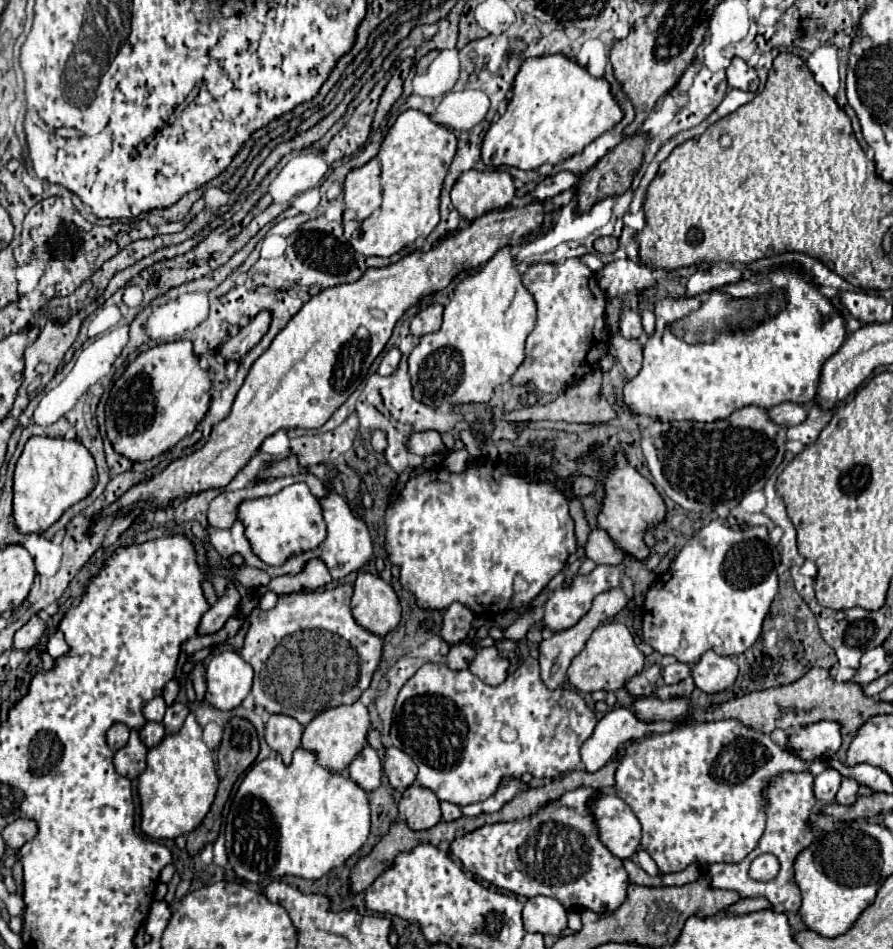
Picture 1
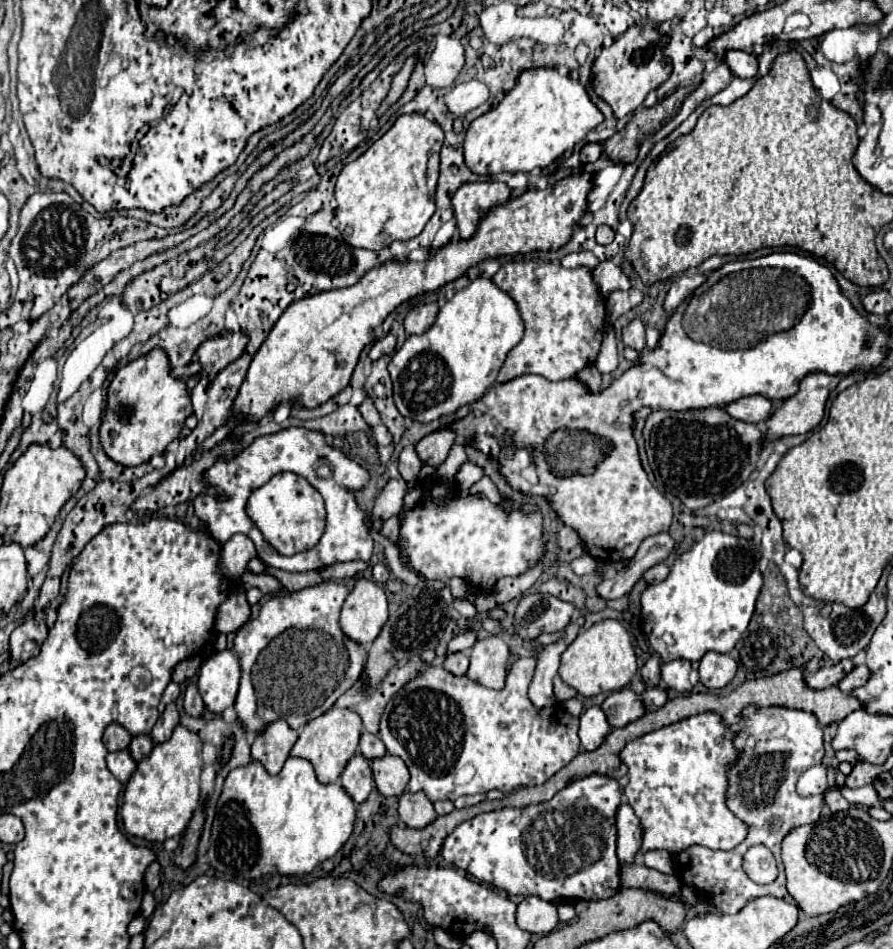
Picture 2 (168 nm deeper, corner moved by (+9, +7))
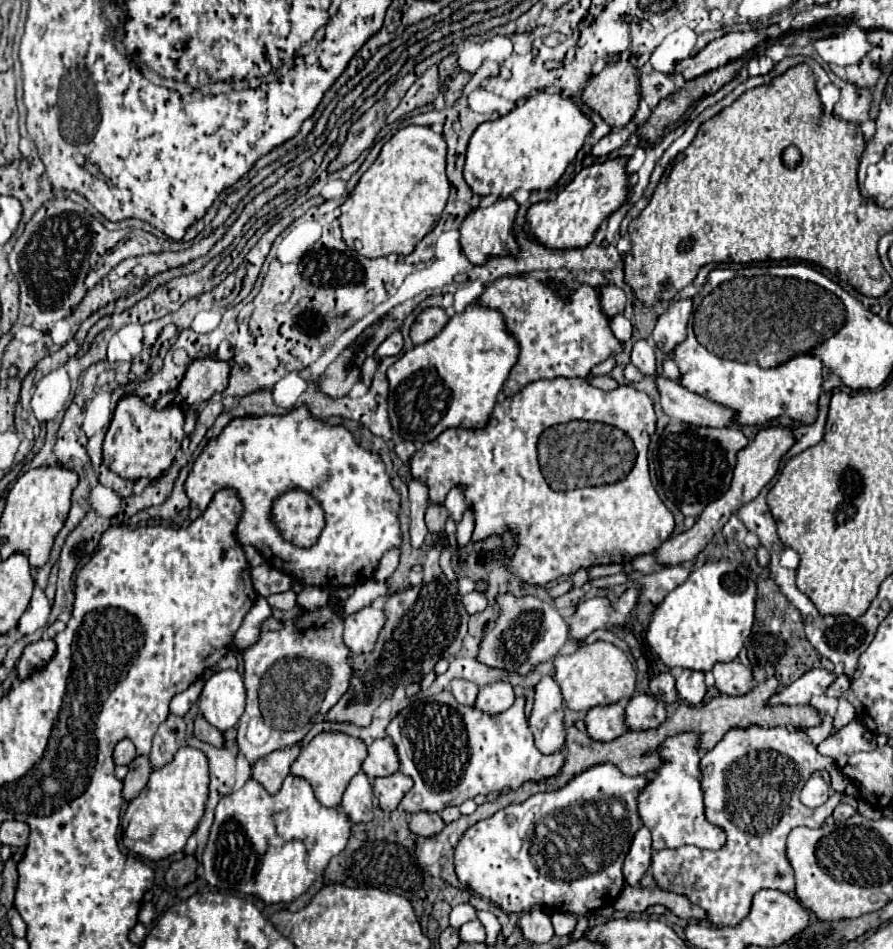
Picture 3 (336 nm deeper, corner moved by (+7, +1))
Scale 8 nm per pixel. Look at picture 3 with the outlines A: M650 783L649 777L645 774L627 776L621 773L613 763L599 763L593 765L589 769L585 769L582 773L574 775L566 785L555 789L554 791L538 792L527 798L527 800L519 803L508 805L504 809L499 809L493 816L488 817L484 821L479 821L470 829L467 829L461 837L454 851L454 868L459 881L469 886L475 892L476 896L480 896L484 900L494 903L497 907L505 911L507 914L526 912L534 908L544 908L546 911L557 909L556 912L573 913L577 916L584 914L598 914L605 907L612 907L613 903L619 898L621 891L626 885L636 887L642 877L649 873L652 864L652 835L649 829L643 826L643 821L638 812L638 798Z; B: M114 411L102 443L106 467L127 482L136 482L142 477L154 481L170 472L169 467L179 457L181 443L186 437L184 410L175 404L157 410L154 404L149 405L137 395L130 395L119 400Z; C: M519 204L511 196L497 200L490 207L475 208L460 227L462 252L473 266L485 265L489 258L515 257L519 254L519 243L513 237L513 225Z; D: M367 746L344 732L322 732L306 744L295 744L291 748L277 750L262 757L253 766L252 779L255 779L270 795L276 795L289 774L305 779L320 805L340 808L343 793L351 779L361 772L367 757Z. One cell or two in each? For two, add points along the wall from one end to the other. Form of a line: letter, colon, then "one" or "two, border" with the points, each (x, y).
A: two, border (643, 827), (632, 838), (621, 867), (626, 884)
B: one
C: one
D: two, border (301, 745), (300, 753), (289, 767), (290, 773)

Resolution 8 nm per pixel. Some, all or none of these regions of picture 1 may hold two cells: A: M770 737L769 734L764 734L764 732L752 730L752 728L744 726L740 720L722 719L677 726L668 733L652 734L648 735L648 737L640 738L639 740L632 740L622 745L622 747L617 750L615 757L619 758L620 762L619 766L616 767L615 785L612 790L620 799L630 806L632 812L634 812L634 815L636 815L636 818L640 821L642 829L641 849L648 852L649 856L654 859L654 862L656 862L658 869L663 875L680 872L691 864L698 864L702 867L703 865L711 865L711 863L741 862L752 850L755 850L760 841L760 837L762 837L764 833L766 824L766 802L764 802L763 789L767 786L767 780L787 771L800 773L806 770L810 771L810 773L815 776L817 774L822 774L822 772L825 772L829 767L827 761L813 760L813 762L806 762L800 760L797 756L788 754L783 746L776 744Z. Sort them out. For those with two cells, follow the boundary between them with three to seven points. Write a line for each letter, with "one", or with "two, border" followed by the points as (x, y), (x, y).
A: one

